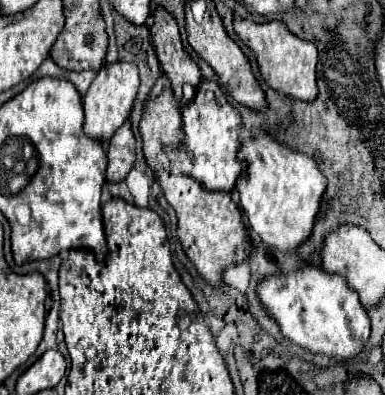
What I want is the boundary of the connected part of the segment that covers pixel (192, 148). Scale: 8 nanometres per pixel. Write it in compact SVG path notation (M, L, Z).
M202 80L196 90L196 98L182 108L182 122L186 132L184 144L180 152L168 150L168 156L174 162L174 170L194 176L194 180L198 180L204 188L232 192L236 188L238 176L246 172L246 162L238 160L242 130L242 118L238 110L226 100L226 94L216 82Z

